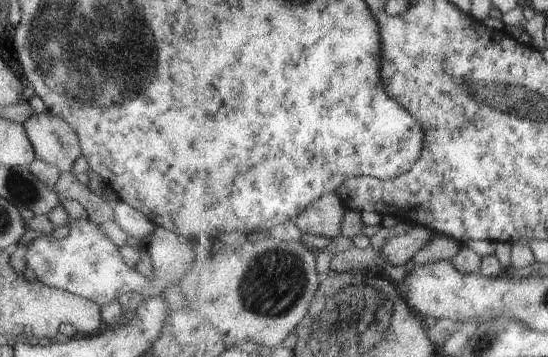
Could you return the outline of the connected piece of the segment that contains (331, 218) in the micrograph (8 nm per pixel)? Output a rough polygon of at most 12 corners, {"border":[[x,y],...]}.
{"border":[[337,192],[311,202],[294,224],[302,236],[340,234]]}

